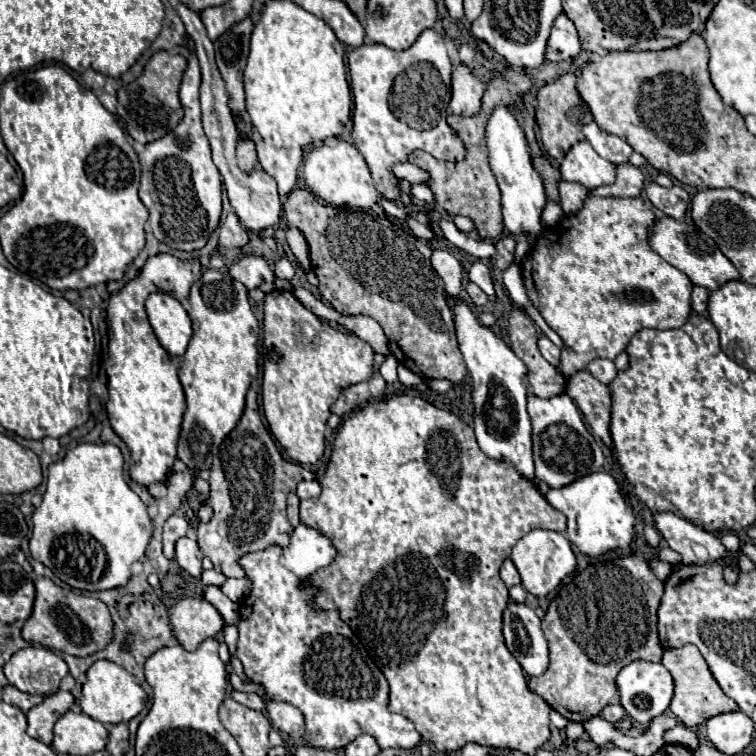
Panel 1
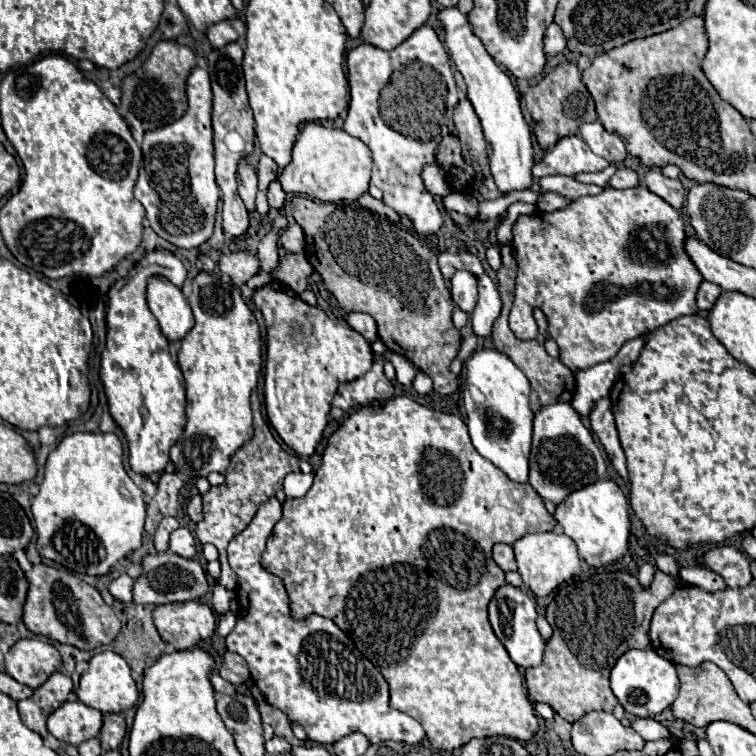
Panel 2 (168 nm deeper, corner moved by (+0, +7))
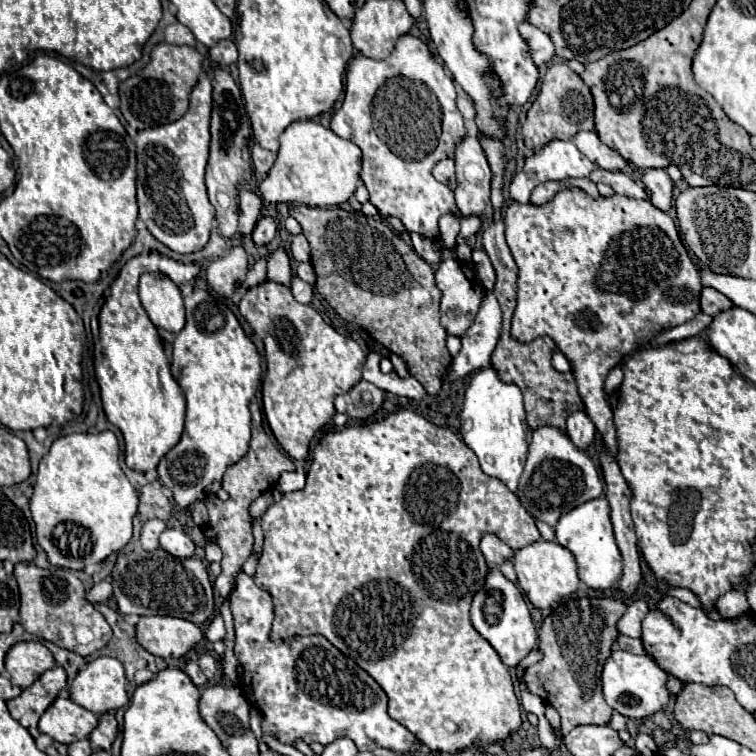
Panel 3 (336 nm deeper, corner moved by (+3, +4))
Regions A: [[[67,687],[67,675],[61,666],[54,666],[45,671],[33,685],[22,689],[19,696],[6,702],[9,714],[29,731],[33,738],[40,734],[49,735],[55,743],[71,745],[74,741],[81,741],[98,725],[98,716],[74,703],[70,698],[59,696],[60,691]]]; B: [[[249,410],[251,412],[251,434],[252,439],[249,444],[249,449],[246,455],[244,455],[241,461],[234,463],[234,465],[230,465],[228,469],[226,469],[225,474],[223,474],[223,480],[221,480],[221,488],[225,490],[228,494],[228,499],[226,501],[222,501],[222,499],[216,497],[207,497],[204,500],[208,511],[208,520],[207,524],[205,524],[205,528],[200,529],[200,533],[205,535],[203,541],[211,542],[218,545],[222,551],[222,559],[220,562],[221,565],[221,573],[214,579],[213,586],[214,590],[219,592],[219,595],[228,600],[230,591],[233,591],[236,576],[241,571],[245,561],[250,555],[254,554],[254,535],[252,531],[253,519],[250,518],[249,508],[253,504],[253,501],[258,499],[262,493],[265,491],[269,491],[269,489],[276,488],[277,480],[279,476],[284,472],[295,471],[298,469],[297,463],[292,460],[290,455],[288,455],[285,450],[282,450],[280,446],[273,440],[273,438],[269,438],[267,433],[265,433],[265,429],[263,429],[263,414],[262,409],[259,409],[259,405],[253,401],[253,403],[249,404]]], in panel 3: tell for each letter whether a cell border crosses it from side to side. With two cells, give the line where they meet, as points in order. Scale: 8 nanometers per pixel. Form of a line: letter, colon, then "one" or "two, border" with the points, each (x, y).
A: two, border (58, 695), (38, 718), (37, 725), (40, 733)
B: one

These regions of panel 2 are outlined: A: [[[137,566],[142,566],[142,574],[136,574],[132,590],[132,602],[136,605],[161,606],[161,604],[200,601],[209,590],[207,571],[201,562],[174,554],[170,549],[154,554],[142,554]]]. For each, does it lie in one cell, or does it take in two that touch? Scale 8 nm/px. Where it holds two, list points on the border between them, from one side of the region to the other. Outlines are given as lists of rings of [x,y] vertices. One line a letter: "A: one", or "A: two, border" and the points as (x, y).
A: one

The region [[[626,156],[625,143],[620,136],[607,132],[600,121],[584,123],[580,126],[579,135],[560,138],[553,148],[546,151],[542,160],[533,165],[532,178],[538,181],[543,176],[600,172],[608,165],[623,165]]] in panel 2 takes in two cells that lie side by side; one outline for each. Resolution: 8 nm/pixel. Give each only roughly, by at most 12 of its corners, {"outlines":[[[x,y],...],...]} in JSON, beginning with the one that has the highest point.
{"outlines":[[[600,121],[584,123],[579,136],[609,165],[623,165],[622,138]],[[579,135],[560,138],[533,165],[533,180],[600,172],[609,162]]]}

